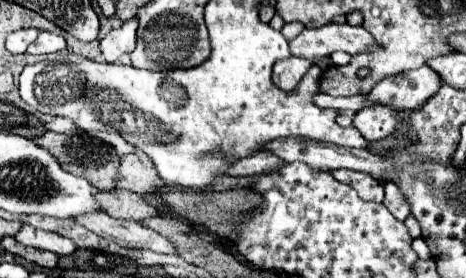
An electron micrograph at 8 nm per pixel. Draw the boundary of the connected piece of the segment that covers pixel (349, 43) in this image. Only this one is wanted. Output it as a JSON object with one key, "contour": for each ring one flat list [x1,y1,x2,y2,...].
{"contour":[[334,22,322,28,304,30,294,40,290,40,290,52,294,56,310,60,312,64,318,64,318,60,330,56,336,50,358,54,368,48,376,48,376,42,372,34,368,34,368,30,364,30,362,26]]}

